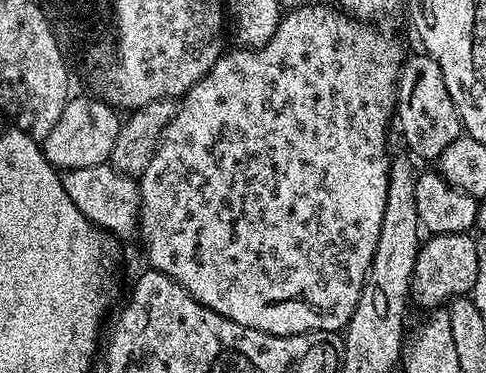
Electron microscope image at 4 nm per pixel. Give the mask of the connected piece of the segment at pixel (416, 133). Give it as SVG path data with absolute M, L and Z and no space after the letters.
M427 54L420 56L409 55L400 70L400 78L396 86L395 119L400 120L400 136L417 161L439 161L442 150L454 142L462 134L460 115L450 98L450 90L446 90L446 78L434 62L434 58Z

